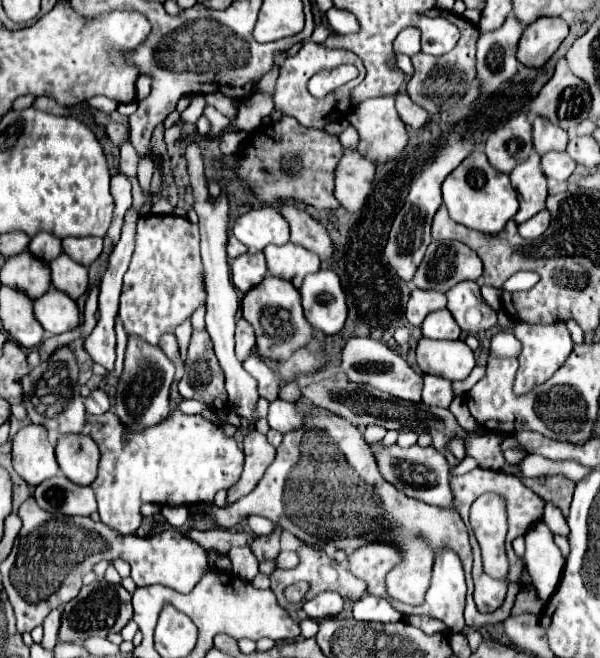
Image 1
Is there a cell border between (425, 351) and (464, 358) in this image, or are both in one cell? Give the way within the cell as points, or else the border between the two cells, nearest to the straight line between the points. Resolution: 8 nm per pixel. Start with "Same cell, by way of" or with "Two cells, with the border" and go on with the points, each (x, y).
Same cell, by way of (451, 353)

